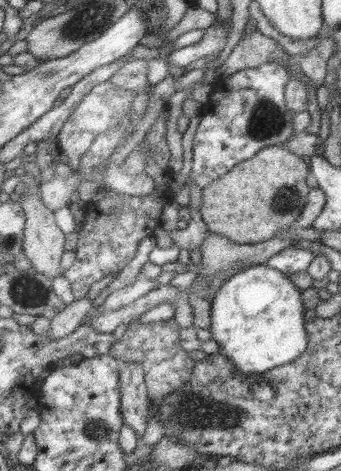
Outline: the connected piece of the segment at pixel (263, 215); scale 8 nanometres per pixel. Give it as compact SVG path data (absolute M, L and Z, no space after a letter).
M283 144L265 146L252 157L235 164L226 174L202 187L202 204L199 209L201 220L208 232L224 236L237 244L257 244L269 240L294 225L307 200L309 188L305 180L308 174L307 159L290 152Z

